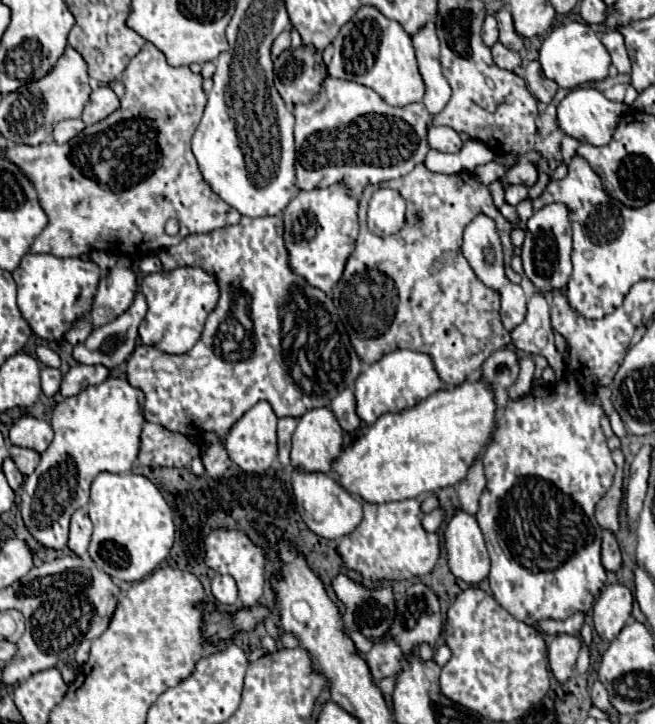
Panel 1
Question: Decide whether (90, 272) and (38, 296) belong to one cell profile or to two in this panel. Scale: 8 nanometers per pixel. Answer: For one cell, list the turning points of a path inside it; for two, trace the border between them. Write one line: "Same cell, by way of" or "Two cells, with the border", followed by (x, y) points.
Same cell, by way of (61, 277)

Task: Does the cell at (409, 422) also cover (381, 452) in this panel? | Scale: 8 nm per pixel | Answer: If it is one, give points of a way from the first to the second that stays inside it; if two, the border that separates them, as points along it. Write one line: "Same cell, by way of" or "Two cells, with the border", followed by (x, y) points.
Same cell, by way of (391, 435)

